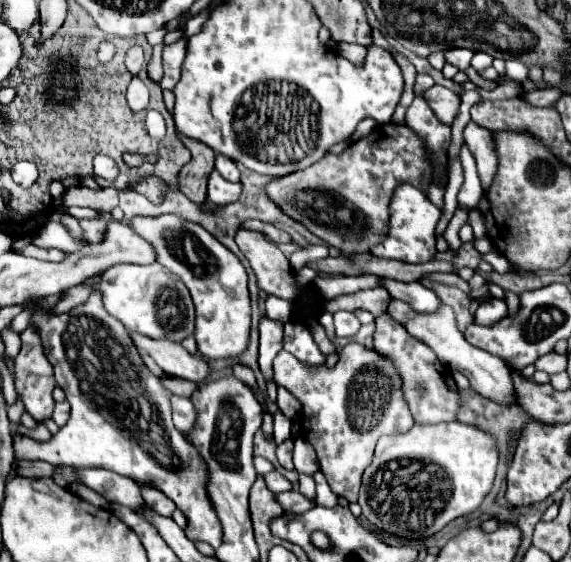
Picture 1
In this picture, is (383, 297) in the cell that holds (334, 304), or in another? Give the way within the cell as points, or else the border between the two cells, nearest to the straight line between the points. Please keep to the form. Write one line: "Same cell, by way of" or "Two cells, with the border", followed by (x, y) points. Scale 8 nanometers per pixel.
Same cell, by way of (359, 296)

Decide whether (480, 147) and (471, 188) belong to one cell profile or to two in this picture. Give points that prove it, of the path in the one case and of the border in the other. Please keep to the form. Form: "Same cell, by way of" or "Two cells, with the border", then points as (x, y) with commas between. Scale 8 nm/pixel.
Two cells, with the border (464, 144), (469, 147), (469, 151), (475, 157), (479, 179), (481, 179), (481, 185), (485, 191)

